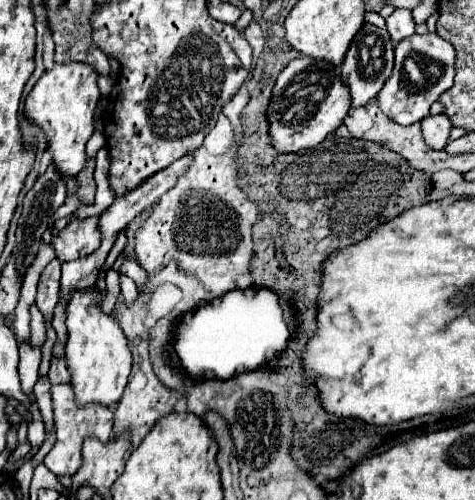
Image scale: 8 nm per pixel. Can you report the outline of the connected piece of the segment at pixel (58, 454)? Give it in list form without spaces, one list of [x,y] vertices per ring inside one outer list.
[[[71,383],[53,385],[51,395],[53,395],[53,413],[55,413],[55,427],[57,427],[57,445],[47,453],[45,465],[55,475],[73,475],[77,471],[77,465],[81,465],[81,445],[83,445],[85,437],[93,435],[101,441],[111,439],[115,411],[111,407],[99,405],[99,403],[77,405]]]

